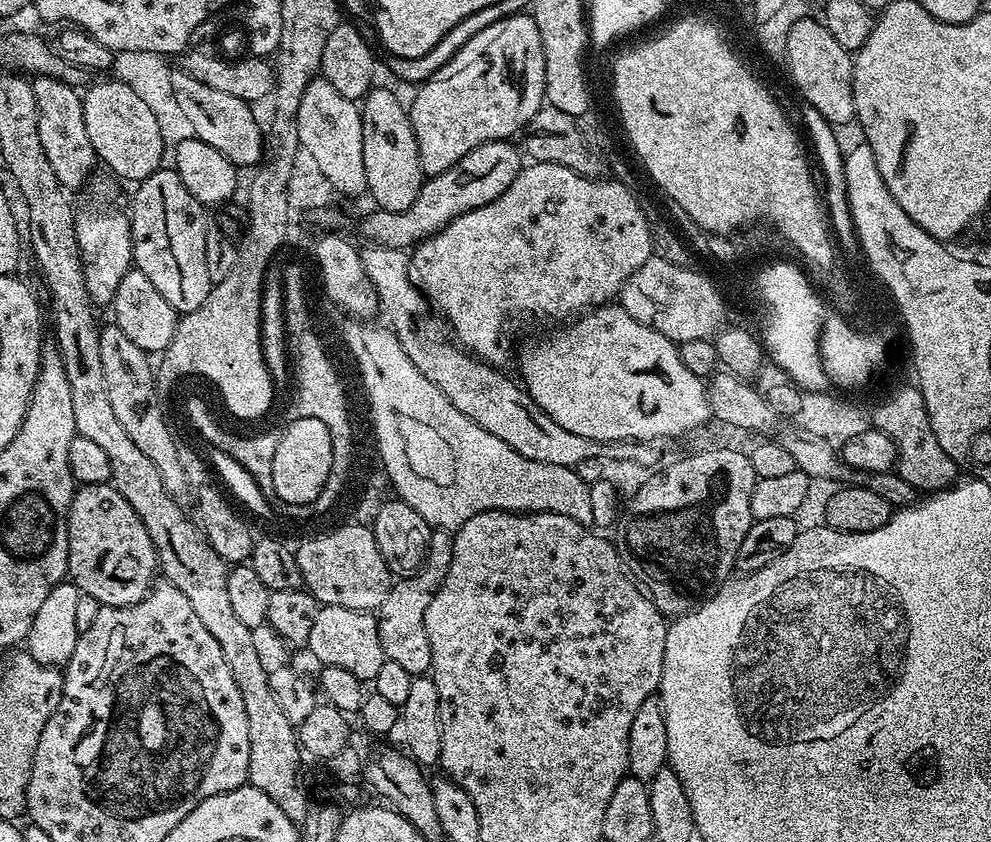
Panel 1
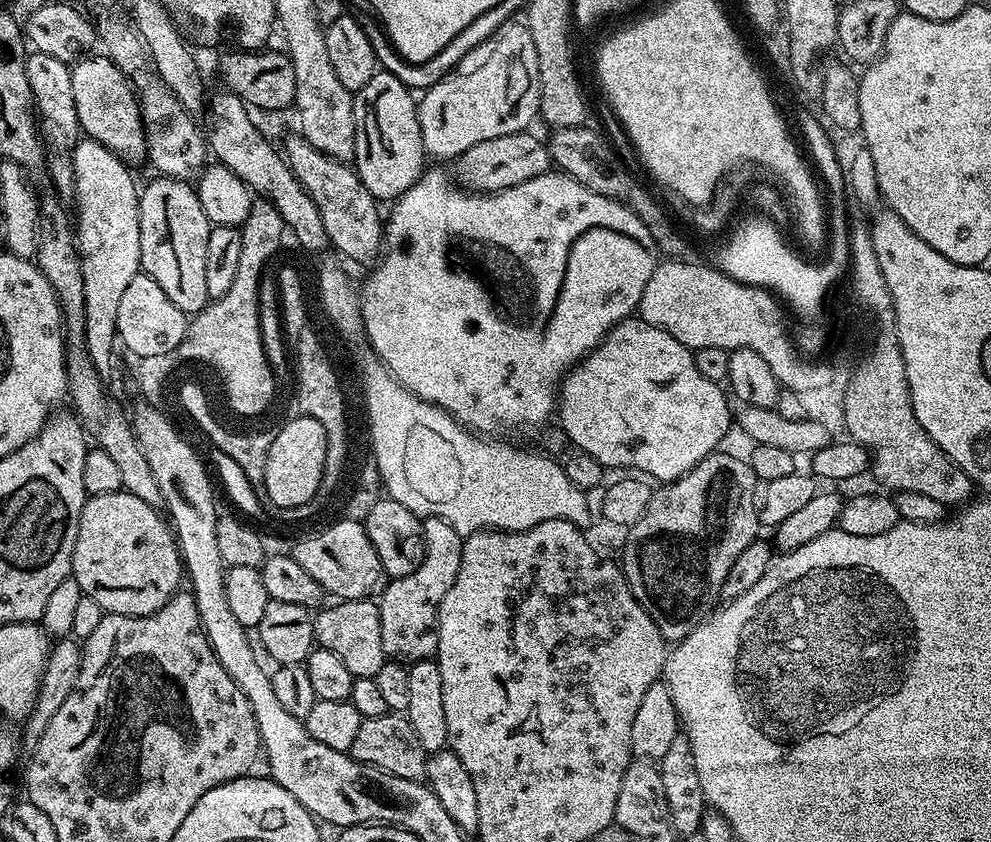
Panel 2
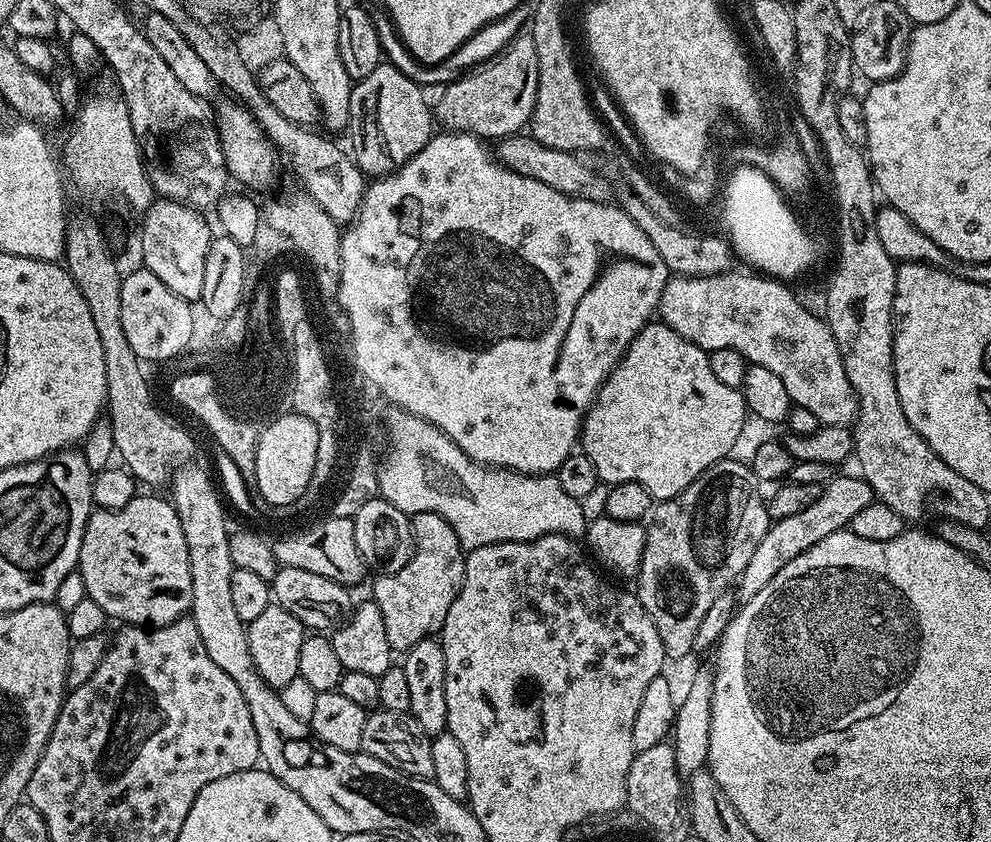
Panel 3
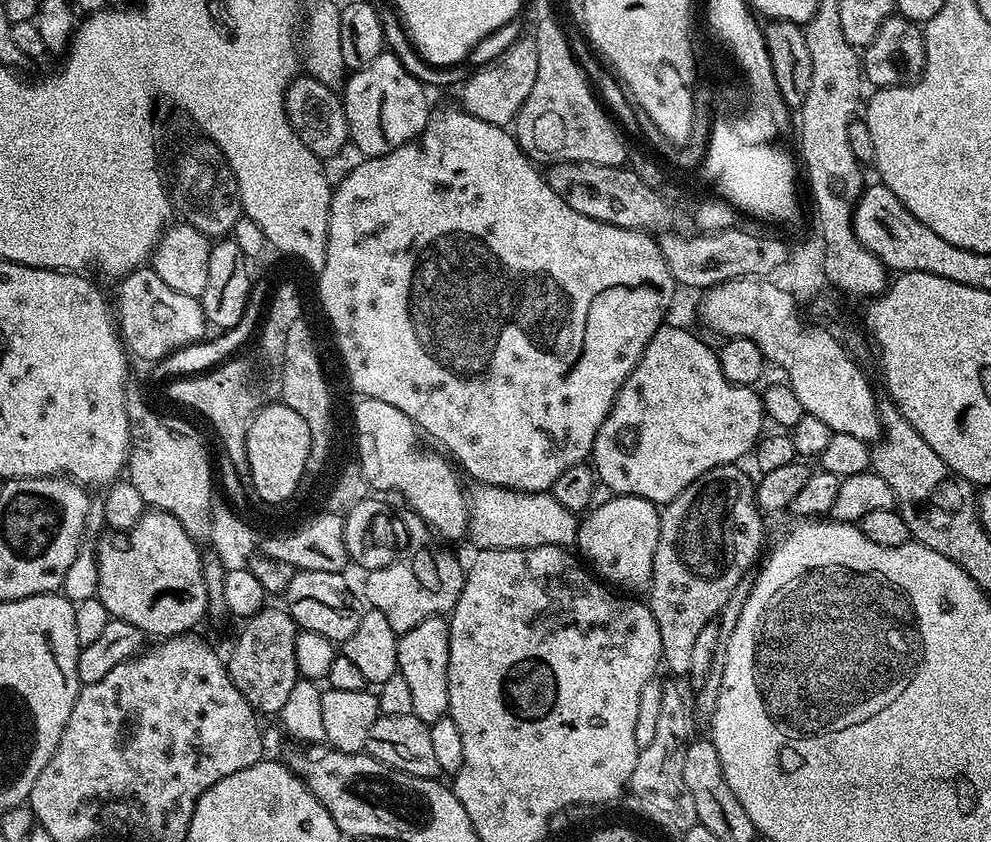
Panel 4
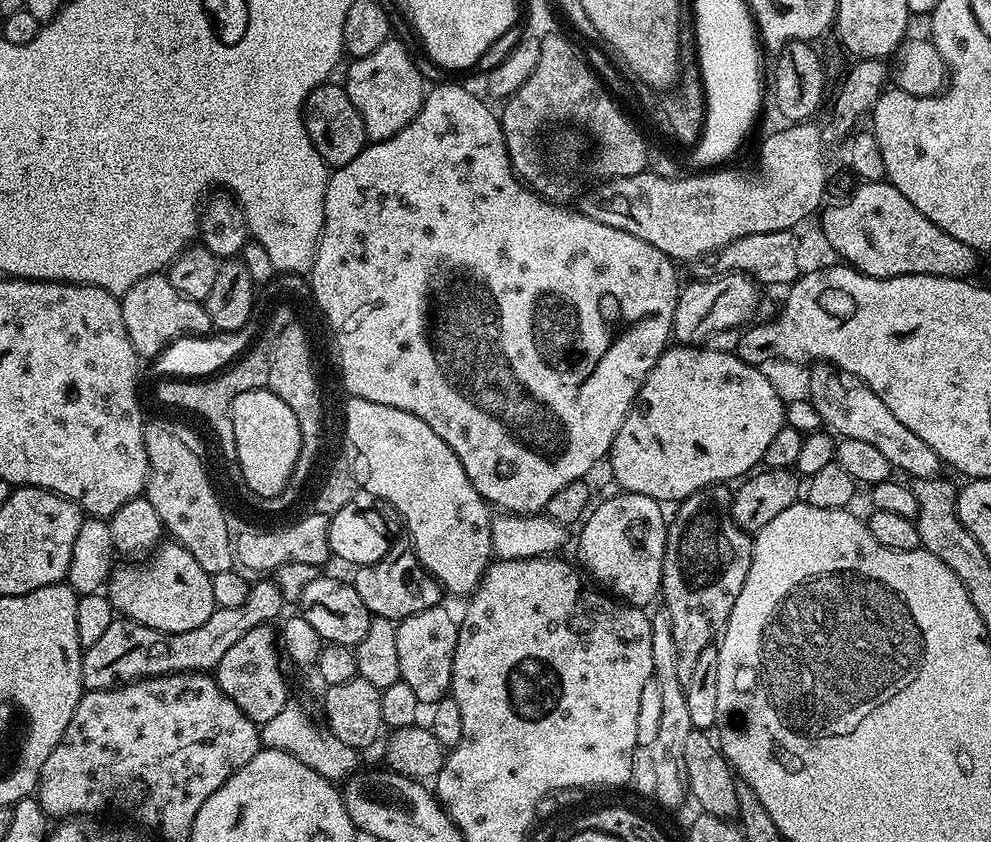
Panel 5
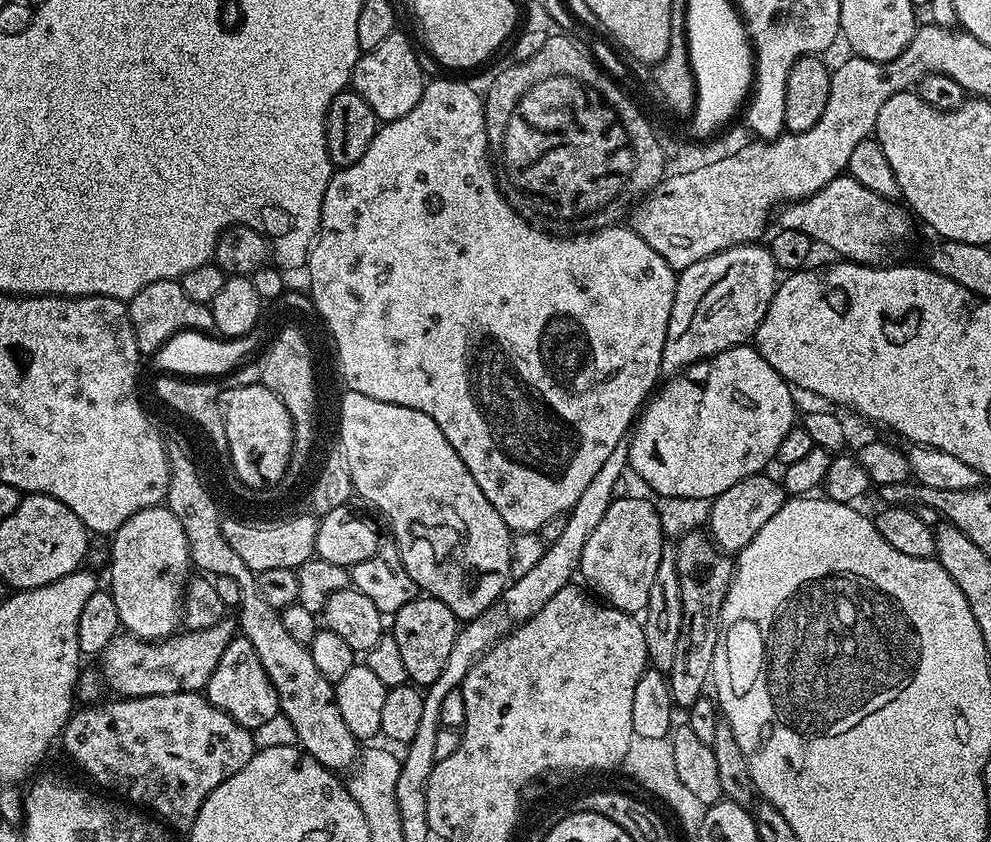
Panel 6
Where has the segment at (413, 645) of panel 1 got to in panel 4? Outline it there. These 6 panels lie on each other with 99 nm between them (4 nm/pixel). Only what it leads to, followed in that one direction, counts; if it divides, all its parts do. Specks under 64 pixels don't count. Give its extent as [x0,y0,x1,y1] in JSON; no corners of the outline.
[364,507,465,634]

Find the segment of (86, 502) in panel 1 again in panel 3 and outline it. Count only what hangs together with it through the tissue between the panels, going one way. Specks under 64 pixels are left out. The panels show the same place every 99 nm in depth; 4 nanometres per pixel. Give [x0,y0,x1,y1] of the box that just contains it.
[77,493,193,627]

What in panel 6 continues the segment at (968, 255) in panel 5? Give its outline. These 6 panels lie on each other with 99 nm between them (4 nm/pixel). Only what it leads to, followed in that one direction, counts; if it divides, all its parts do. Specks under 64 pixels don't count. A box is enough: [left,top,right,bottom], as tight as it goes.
[776,174,910,263]

